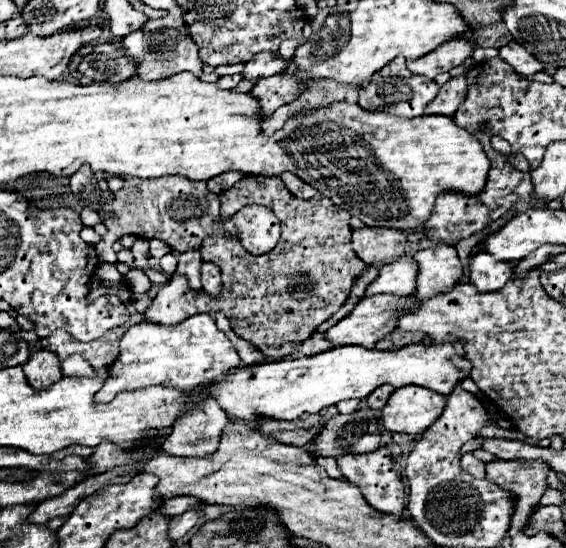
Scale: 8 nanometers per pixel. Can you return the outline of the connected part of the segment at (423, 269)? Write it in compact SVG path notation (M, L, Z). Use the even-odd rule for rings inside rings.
M436 244L434 248L418 250L414 254L414 262L418 262L416 298L420 300L448 292L462 276L462 264L456 248L448 244Z

